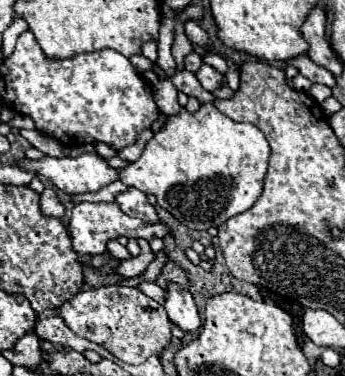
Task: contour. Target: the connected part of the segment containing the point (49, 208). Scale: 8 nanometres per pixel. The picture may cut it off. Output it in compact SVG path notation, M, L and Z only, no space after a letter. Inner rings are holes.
M44 189L40 203L42 203L42 213L44 215L52 215L52 217L60 217L62 219L64 213L66 213L66 209L60 203L60 199L58 199L58 195L56 195L54 189Z

